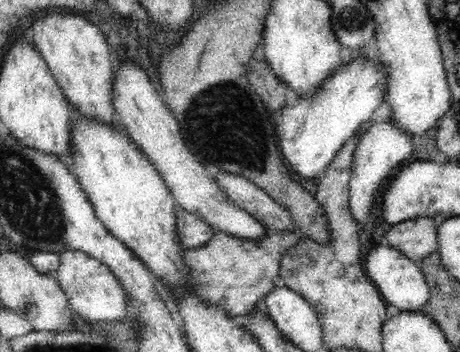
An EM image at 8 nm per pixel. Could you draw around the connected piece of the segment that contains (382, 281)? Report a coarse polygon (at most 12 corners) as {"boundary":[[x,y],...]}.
{"boundary":[[390,245],[365,272],[388,305],[419,312],[430,289],[419,263]]}

